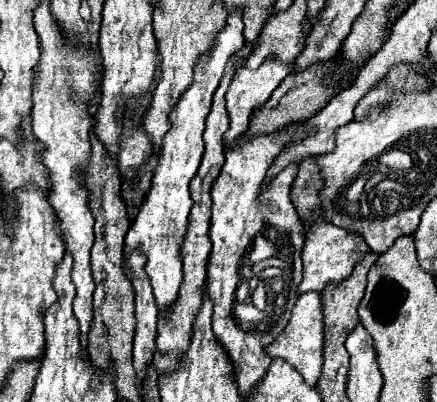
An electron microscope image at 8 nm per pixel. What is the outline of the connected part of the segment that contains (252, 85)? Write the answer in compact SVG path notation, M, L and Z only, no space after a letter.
M268 58L268 62L264 62L264 66L256 70L238 70L226 92L226 110L230 118L226 140L238 138L240 132L248 128L248 114L252 114L256 106L264 104L288 74L290 66L284 66L284 62L276 62L276 58Z

